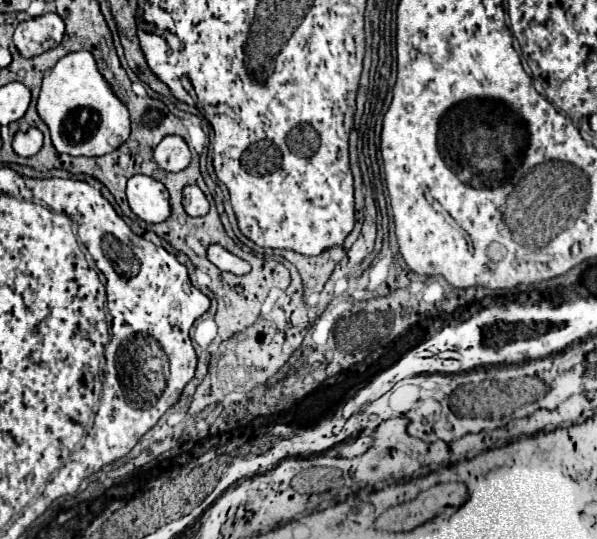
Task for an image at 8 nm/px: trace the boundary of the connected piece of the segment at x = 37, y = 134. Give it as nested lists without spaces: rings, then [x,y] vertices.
[[[26,129],[26,131],[18,131],[12,139],[12,149],[20,155],[20,157],[32,157],[40,151],[42,147],[42,131],[40,129]]]

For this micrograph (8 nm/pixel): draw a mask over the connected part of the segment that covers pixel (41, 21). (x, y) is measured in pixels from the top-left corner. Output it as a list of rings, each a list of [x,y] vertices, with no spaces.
[[[46,13],[24,21],[14,31],[14,45],[22,57],[36,57],[58,47],[64,35],[64,21],[56,13]]]

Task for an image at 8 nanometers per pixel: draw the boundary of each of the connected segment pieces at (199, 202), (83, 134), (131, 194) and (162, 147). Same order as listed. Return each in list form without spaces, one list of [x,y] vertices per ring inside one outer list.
[[[196,185],[184,187],[184,201],[182,203],[184,203],[184,211],[190,217],[202,217],[208,213],[208,199]]]
[[[88,51],[68,53],[44,75],[38,97],[38,115],[48,125],[56,151],[72,157],[108,155],[130,135],[128,109],[98,73],[94,57]]]
[[[134,175],[128,179],[126,197],[130,209],[146,223],[162,223],[170,217],[168,189],[148,175]]]
[[[170,135],[154,149],[154,159],[164,171],[182,171],[190,165],[190,149],[182,137]]]

